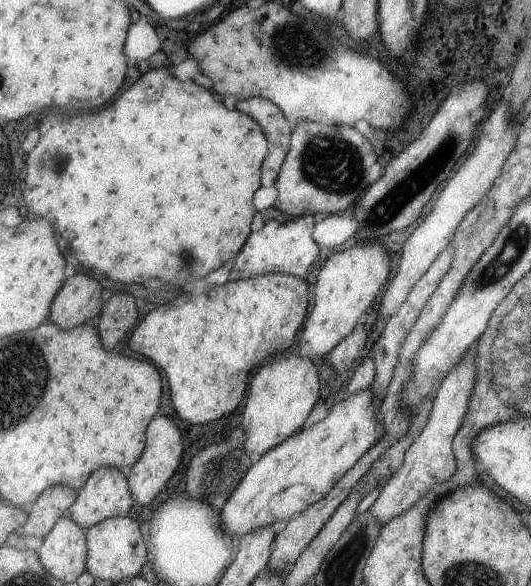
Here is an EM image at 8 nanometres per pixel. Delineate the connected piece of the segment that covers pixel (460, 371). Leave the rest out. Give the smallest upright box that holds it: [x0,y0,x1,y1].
[367,340,477,525]

